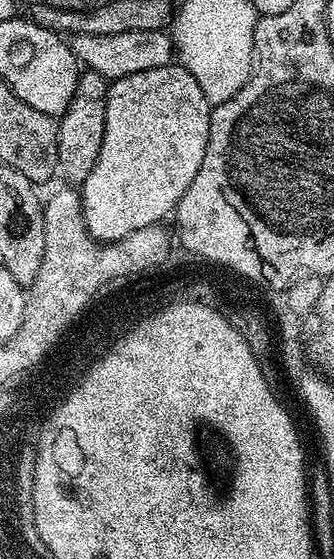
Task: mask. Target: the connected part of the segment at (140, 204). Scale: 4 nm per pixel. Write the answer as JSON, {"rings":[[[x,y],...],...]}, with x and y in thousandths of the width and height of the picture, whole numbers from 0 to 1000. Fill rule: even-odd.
{"rings":[[[524,111],[329,145],[302,275],[290,297],[278,297],[266,318],[243,331],[251,397],[275,428],[362,429],[425,406],[497,395],[497,386],[503,392],[521,381],[554,340],[590,318],[590,304],[602,304],[602,283],[614,283],[614,261],[626,254],[635,191],[590,140]]]}

